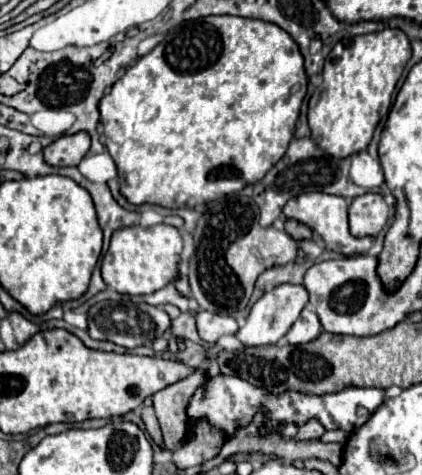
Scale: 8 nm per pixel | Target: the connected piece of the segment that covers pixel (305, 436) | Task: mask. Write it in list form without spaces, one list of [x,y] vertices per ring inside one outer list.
[[[310,420],[308,424],[300,426],[300,430],[298,430],[298,434],[296,434],[294,440],[296,440],[296,442],[304,442],[304,440],[320,440],[324,432],[326,432],[326,430],[320,426],[318,420]]]

